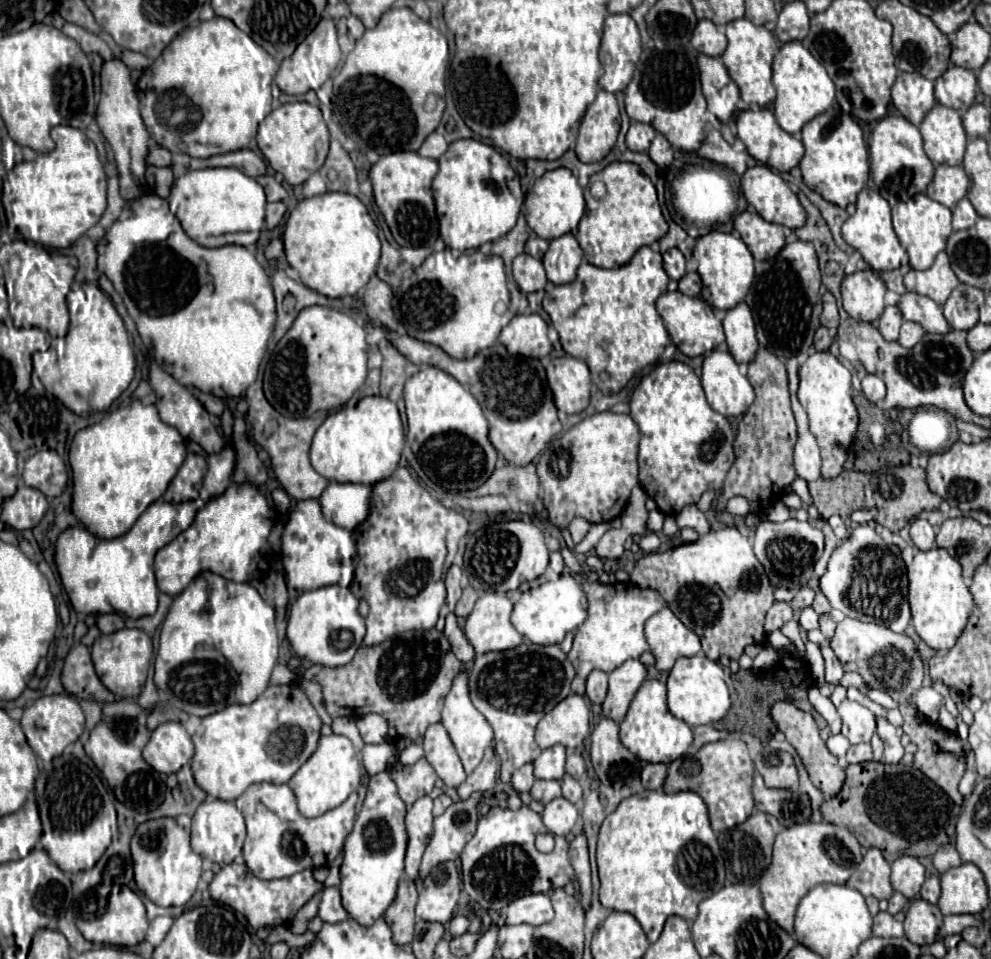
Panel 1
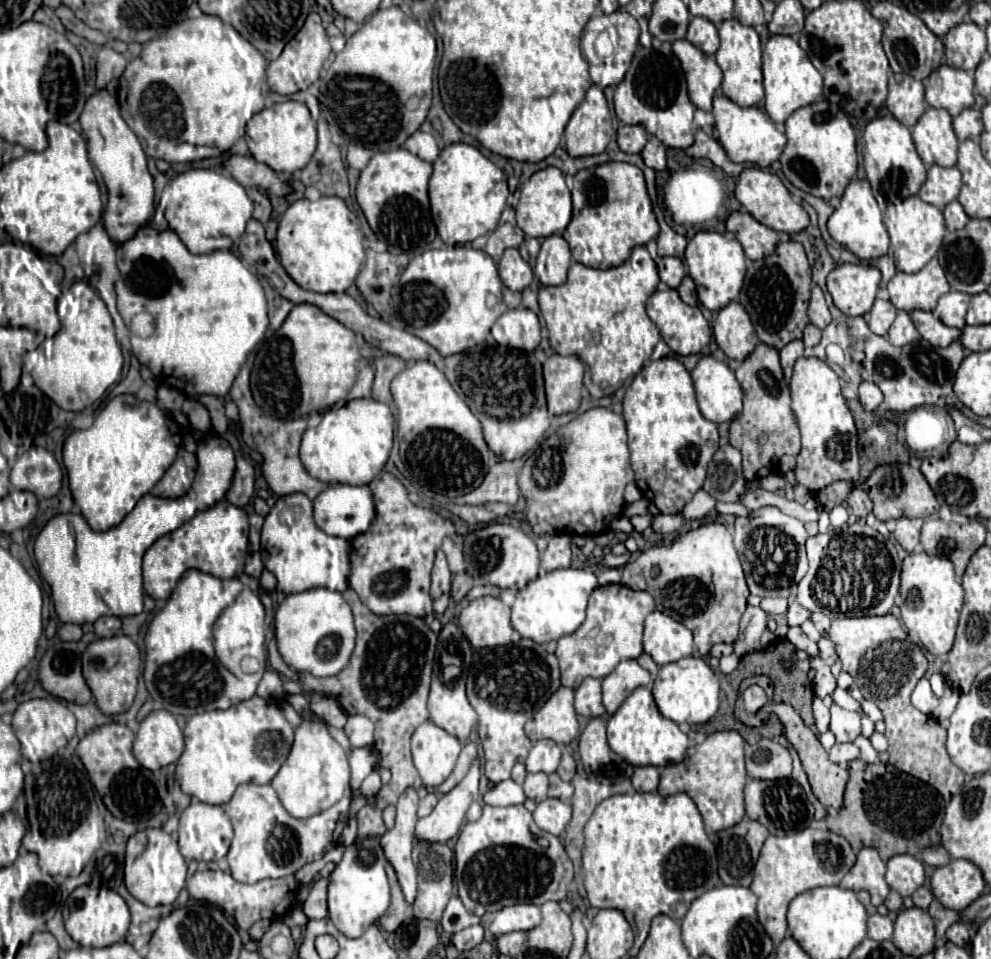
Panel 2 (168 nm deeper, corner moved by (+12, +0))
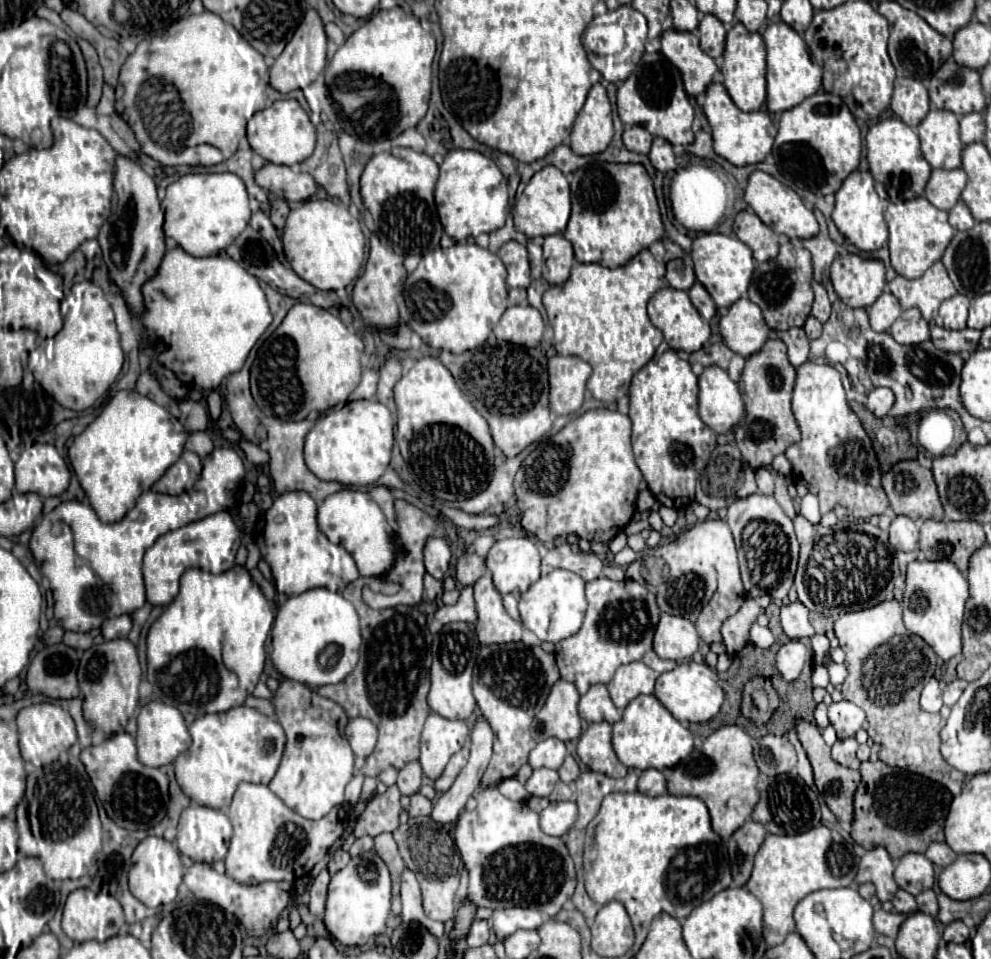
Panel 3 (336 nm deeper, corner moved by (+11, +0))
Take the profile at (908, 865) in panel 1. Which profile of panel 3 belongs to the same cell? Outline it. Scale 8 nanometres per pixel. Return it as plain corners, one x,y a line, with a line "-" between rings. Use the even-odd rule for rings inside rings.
907,853
897,861
893,877
903,891
911,895
919,895
921,891
933,887
935,871
933,871
933,863
929,863
925,855

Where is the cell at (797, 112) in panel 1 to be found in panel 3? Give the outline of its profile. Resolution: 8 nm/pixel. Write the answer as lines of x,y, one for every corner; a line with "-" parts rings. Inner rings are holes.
781,21
771,23
763,39
767,45
767,109
769,113
783,113
821,89
821,67
809,55
801,35

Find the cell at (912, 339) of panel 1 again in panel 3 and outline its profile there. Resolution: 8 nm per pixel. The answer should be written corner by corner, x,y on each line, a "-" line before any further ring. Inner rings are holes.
907,309
889,329
891,337
901,345
917,345
929,339
929,323
917,309

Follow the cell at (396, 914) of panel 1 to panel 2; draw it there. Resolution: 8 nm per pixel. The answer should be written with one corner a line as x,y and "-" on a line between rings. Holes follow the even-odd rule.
390,863
386,865
386,873
388,873
388,879
390,879
392,903
390,903
388,911
386,911
386,915
380,919
380,925
382,925
382,929
386,929
386,931
392,933
392,931
396,931
396,929
400,927
400,923
404,921
404,917
406,917
406,913
408,913
408,903
404,901
402,889
400,889
400,885
398,885
398,881
396,881
396,873
394,873
394,869
392,869

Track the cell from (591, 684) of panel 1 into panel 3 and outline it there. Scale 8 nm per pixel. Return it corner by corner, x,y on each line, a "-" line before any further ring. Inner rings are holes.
591,685
585,695
579,699
579,715
581,719
595,723
595,721
607,721
615,723
621,719
621,713
615,709
607,687
605,685

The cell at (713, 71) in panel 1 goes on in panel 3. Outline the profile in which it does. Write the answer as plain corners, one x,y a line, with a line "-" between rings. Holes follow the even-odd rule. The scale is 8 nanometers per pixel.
665,31
665,35
661,35
661,53
681,71
685,91
691,97
703,95
713,83
713,75
719,71
715,61
699,49
699,39
691,31

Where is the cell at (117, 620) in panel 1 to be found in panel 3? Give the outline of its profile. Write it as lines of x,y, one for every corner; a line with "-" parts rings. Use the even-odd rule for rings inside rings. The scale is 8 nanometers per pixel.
119,615
113,619
107,619
101,625
101,633
105,639
119,639
119,637
127,637
131,629
131,615

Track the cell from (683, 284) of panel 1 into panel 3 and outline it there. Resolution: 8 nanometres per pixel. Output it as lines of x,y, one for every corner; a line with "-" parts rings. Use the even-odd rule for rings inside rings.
693,283
693,287
687,291
687,295
689,295
689,299
691,299
691,303
693,303
693,307
701,313
701,317
705,319
705,321
709,321
713,315
715,315
715,305
713,305
713,299
711,299
711,295
705,291
705,287
701,285
701,283

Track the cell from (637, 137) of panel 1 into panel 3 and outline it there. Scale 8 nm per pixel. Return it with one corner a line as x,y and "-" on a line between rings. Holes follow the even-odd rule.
631,125
631,127
625,127
625,131
623,131
623,143
629,151
647,155
651,141
653,141
653,135
649,131
645,131
645,127
641,127
641,125

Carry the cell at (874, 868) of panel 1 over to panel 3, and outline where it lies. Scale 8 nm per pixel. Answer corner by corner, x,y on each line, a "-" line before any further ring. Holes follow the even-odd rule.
875,847
871,851
865,851
859,863
859,871
855,875
855,883
863,885
863,883
873,883
877,889
877,897
881,903
891,901
897,885
893,881
893,861
889,857
889,853
883,847

